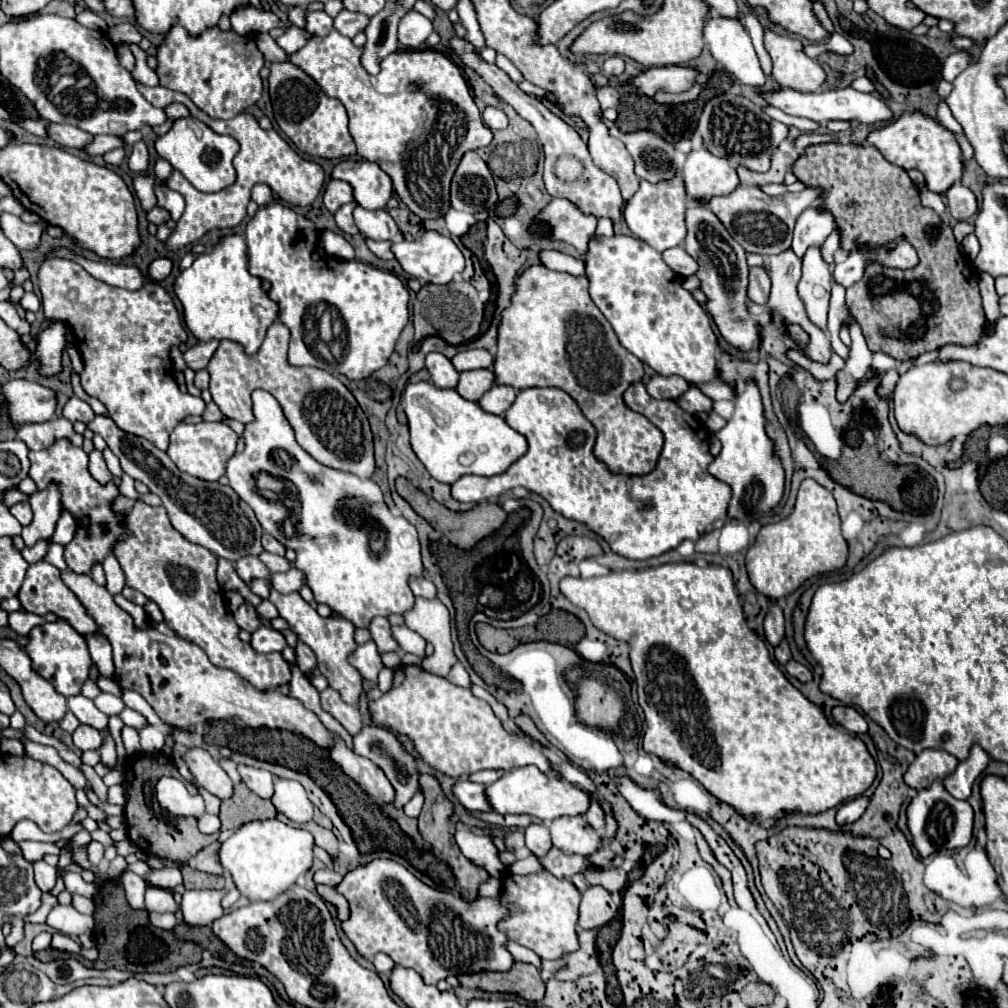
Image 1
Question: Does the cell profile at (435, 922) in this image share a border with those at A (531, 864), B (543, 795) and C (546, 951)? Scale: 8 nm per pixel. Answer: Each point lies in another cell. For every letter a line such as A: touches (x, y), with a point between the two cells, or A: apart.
A: apart
B: apart
C: touches (503, 918)

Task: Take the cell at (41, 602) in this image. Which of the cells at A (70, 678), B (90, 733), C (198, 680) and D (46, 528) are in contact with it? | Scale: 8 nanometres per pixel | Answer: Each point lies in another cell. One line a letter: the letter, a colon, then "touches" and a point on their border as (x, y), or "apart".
A: touches (71, 626)
B: apart
C: touches (79, 601)
D: apart

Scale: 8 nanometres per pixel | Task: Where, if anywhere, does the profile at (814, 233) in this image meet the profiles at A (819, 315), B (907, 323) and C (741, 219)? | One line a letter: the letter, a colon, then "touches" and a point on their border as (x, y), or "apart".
A: touches (810, 247)
B: touches (831, 213)
C: touches (797, 218)

